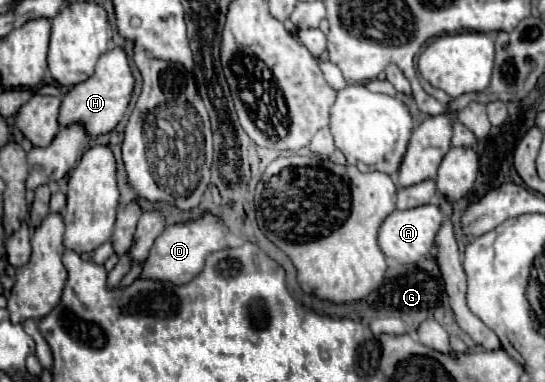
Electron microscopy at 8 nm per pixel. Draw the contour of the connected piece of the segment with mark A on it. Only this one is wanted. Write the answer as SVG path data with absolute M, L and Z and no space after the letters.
M426 204L410 210L394 210L380 226L378 244L388 258L398 260L400 264L412 264L430 254L430 250L434 248L434 236L442 226L442 220L444 214L436 204Z

